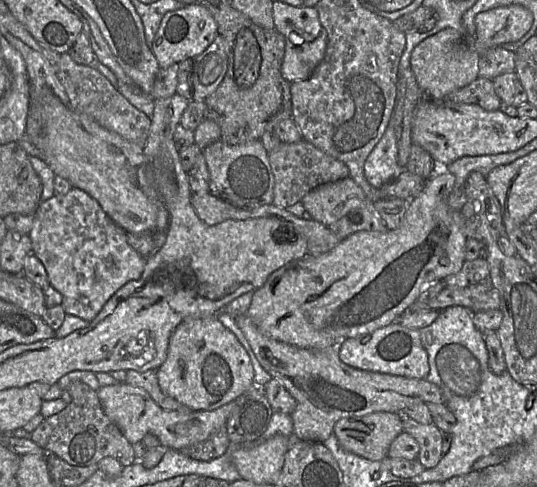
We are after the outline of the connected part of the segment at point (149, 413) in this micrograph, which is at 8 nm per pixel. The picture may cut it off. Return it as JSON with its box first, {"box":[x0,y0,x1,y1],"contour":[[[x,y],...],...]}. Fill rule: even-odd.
{"box":[97,382,235,451],"contour":[[[125,382],[99,387],[97,394],[105,414],[119,427],[130,444],[133,445],[140,442],[147,433],[151,433],[159,439],[161,445],[177,451],[181,451],[187,446],[206,440],[225,426],[235,405],[235,402],[232,401],[212,411],[167,411],[162,409],[147,391],[126,384]]]}

